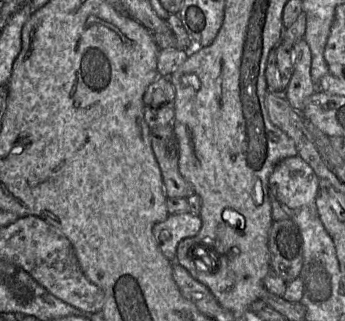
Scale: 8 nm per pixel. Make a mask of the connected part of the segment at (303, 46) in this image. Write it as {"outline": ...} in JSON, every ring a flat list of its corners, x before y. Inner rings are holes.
{"outline":[[304,38,294,43,293,50,293,73,284,90,284,95,296,111,302,112,305,101,316,91,316,84,313,82,310,74,310,47]]}

